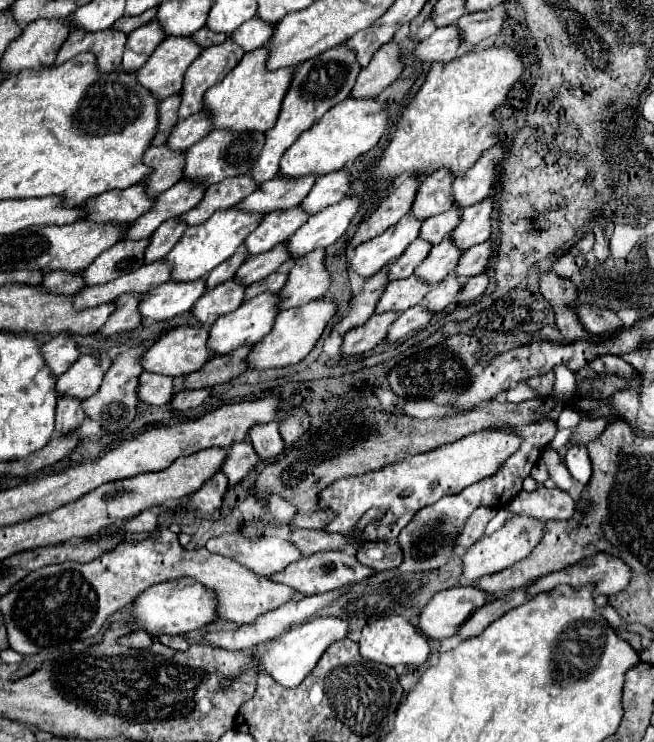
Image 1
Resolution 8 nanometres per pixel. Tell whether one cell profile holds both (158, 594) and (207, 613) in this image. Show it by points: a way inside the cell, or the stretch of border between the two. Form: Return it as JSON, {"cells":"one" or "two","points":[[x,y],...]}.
{"cells":"one","points":[[162,612]]}

